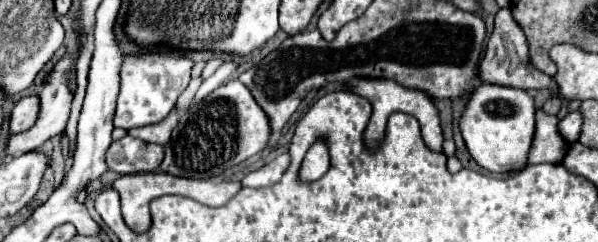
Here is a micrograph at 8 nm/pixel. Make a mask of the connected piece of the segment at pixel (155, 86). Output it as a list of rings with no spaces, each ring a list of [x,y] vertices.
[[[153,49],[127,55],[121,67],[121,91],[117,99],[115,127],[123,127],[129,131],[133,127],[153,125],[163,121],[173,109],[181,91],[189,85],[191,69],[193,69],[193,59],[189,57],[189,51]]]

